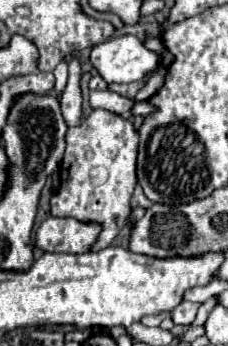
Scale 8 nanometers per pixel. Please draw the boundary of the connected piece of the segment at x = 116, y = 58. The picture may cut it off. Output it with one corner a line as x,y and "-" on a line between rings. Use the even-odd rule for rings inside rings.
131,34
109,38
93,46
91,64
105,82
135,82
149,74
159,58

